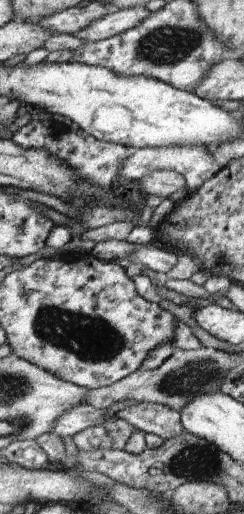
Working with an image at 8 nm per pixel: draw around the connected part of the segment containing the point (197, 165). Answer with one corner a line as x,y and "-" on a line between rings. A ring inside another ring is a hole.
157,146
151,148
137,149
137,152
123,162
123,168
119,172
119,182
125,182
128,180
140,180
145,176
151,176
153,172
157,170
174,170
186,177
187,187
191,192
197,192
205,182
209,182
211,178
215,178
223,166
217,165
213,160
212,153
207,148
201,148
201,146

